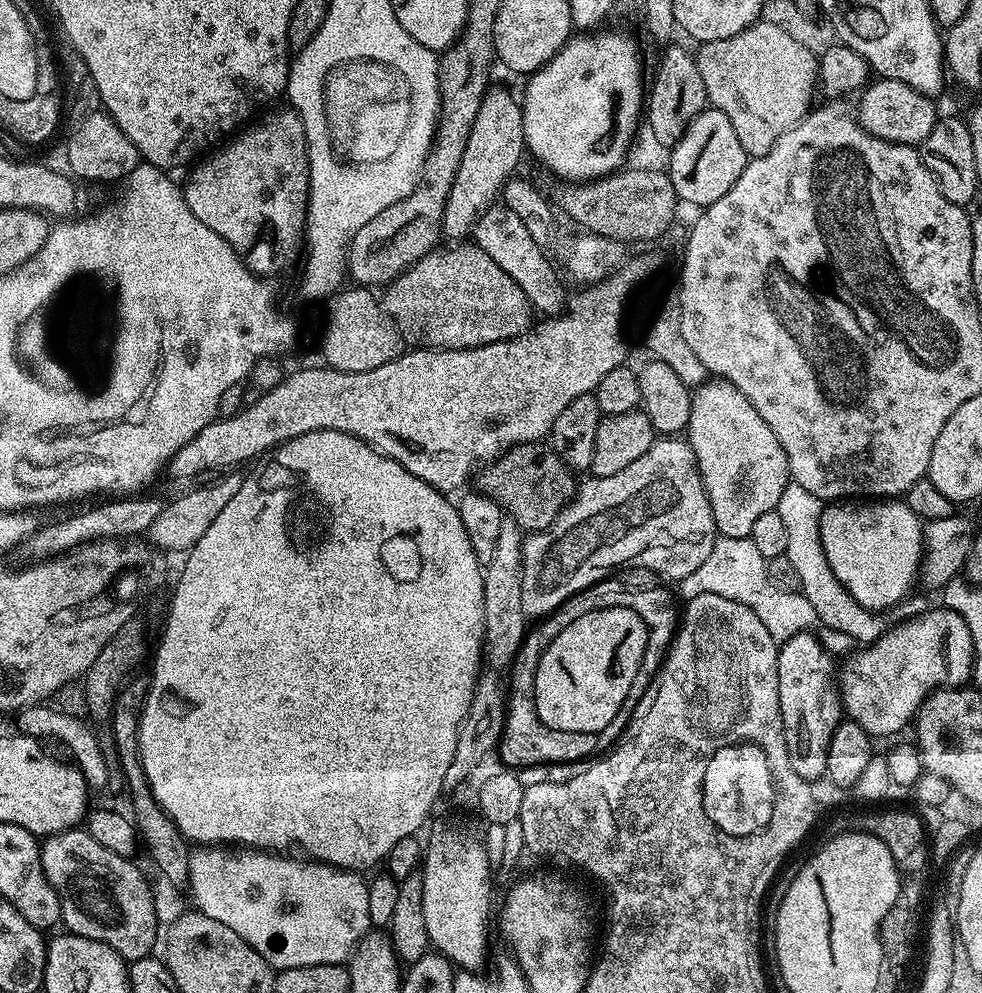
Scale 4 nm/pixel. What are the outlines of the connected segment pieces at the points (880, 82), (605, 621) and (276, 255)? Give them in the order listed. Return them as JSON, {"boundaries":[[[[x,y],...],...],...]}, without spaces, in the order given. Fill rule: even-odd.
{"boundaries":[[[[876,78],[859,93],[860,105],[854,108],[854,115],[870,134],[895,144],[919,146],[924,143],[926,134],[934,130],[938,119],[937,101],[931,96],[906,86],[901,80]]],[[[633,607],[594,610],[575,619],[540,656],[534,678],[534,698],[538,718],[546,726],[563,732],[603,733],[618,714],[629,693],[630,682],[637,674],[646,649],[647,626],[641,613]]],[[[284,106],[281,112],[263,116],[248,126],[253,128],[245,127],[239,133],[240,140],[234,141],[229,148],[221,152],[213,151],[213,156],[205,164],[197,163],[191,169],[193,172],[189,174],[188,181],[182,184],[184,201],[186,206],[190,206],[194,218],[198,218],[204,228],[224,237],[233,250],[247,254],[259,240],[264,240],[260,244],[264,257],[250,264],[252,271],[257,274],[284,272],[296,259],[296,263],[301,259],[308,219],[308,143],[302,118],[288,106]]]]}

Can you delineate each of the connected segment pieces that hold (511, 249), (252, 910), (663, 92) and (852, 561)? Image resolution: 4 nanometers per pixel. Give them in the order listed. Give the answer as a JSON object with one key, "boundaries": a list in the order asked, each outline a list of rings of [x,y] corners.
{"boundaries":[[[[503,206],[489,208],[476,224],[474,242],[479,248],[486,250],[486,254],[490,254],[490,258],[494,258],[494,262],[498,262],[498,266],[502,266],[502,270],[506,270],[506,274],[510,274],[510,278],[518,282],[518,286],[522,286],[522,294],[526,294],[533,309],[541,317],[551,318],[565,311],[564,288],[560,285],[559,278],[552,273],[553,265],[550,262],[548,265],[548,258],[536,245],[534,238],[530,238],[530,230],[526,230],[518,214],[509,212]]],[[[196,846],[191,853],[187,891],[192,892],[192,900],[196,903],[193,905],[206,914],[206,918],[215,918],[222,926],[230,926],[230,930],[258,950],[273,969],[344,964],[370,931],[370,898],[361,873],[311,858],[291,860],[288,854],[243,846]]],[[[676,42],[669,43],[663,49],[664,57],[656,68],[656,77],[651,77],[646,92],[646,122],[654,130],[655,136],[669,150],[680,141],[690,122],[708,104],[706,86],[702,74],[698,74],[695,55],[691,51],[679,48]]],[[[868,498],[863,502],[828,502],[820,510],[820,542],[830,562],[834,578],[869,612],[883,613],[892,608],[912,588],[922,572],[924,559],[924,524],[900,498]]]]}

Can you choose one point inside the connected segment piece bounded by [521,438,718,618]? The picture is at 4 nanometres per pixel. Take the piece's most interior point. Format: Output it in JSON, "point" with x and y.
{"point":[658,502]}

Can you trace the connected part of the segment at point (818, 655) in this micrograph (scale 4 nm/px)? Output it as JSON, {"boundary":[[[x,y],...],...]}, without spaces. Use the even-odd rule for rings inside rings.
{"boundary":[[[811,631],[794,634],[779,645],[778,706],[782,714],[786,754],[794,774],[816,782],[826,773],[826,754],[834,730],[842,723],[842,705],[838,687],[838,664],[831,652]]]}

